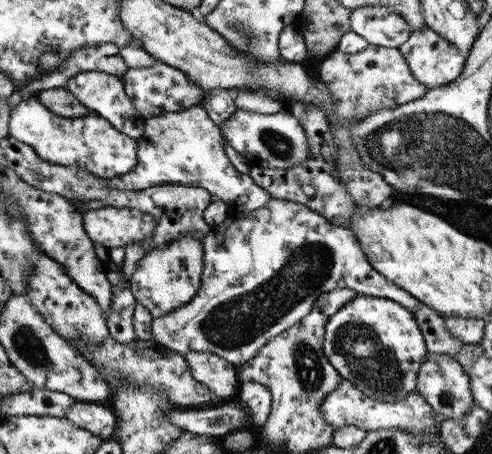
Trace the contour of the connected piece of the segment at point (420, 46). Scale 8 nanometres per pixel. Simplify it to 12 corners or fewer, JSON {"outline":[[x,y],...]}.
{"outline":[[427,24],[398,46],[428,90],[455,81],[466,55]]}

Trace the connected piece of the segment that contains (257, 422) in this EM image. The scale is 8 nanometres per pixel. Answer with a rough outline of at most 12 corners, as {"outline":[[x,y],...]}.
{"outline":[[239,382],[254,427],[264,427],[274,396],[260,382]]}

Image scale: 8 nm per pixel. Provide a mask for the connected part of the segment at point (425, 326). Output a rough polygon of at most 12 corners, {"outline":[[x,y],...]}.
{"outline":[[421,304],[414,314],[429,353],[455,357],[464,347],[445,318]]}

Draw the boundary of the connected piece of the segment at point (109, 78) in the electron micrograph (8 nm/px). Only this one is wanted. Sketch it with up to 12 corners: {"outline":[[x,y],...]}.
{"outline":[[81,72],[64,87],[92,113],[138,140],[147,117],[121,77]]}

